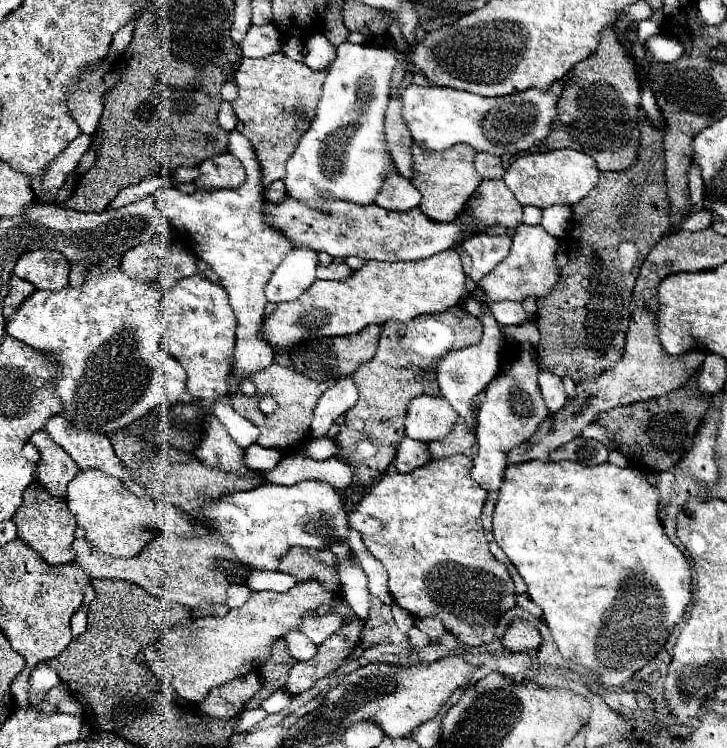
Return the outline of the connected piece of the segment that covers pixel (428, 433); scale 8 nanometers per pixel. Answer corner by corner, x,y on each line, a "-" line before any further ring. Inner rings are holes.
418,396
408,406
406,436
420,442
442,442
458,420
456,410
438,396

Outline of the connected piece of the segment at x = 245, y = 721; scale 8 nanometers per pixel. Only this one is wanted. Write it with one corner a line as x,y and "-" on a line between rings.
254,708
254,710
246,710
240,714
238,718
238,726
236,726
236,732
248,732
252,730
252,726
256,726
260,720
264,720
268,714
264,708

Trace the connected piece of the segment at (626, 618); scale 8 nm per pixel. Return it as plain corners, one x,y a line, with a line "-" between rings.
568,460
520,462
520,464
506,468
504,482
498,490
498,502
496,502
496,510
492,516
494,518
492,532
494,532
496,544
506,552
510,562
516,566
516,570
528,584
528,596
532,596
532,600
542,608
544,620
554,636
554,642
556,642
560,654
566,660
578,662
578,664
586,666
588,670
592,670
596,674
598,682
604,686
622,686
624,682
628,682
634,676
634,672
638,672
644,664
648,664
648,660
652,660
656,656
656,652
666,644
672,628
678,624
678,620
686,612
686,606
690,604
690,598
692,598
692,570
690,570
688,558
668,538
668,534
658,518
658,504
660,504
658,488
648,484
648,480
644,478
644,474
640,470
630,468
630,466
618,468
608,462
598,464
598,466
582,466
582,464
568,462

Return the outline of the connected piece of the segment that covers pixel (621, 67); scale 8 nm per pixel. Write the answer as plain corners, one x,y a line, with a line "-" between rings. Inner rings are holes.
606,26
602,30
596,52
586,60
574,64
566,76
572,78
568,78
568,86
564,86
564,92
558,98
558,118
546,138
546,148
576,148
592,156
598,170
626,170
632,166
640,140
640,86
636,84
632,56
626,54
612,26

